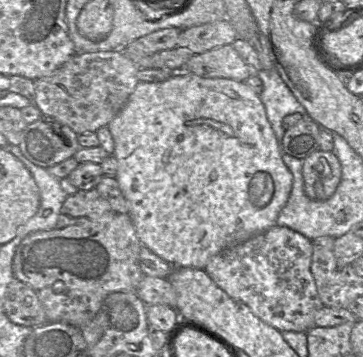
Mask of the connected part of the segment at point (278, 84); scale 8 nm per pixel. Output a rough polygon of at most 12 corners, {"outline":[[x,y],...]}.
{"outline":[[275,68],[255,73],[278,142],[284,117],[307,111]]}

